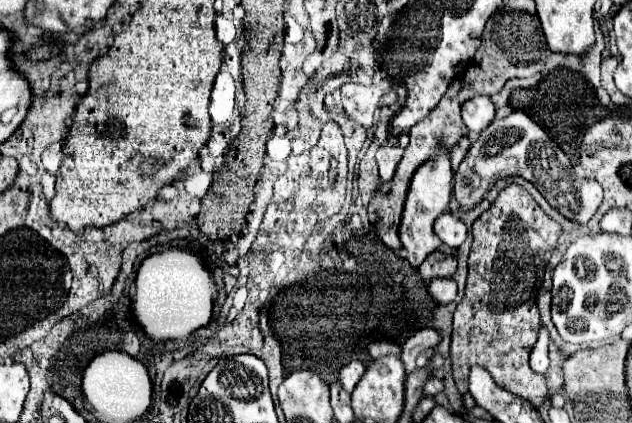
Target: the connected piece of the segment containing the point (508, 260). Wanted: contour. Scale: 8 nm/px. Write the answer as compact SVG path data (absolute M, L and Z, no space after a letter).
M508 185L500 191L496 201L488 211L484 211L472 225L472 251L468 257L468 283L466 295L456 307L454 315L454 345L452 345L452 361L454 361L454 381L458 391L464 395L468 385L468 375L472 365L484 367L498 387L510 391L516 397L526 399L532 407L540 407L548 399L548 387L544 375L538 375L530 369L528 357L538 339L540 313L538 313L538 289L544 281L546 259L550 259L558 237L562 235L562 227L548 217L542 207L530 197L530 193L520 185Z

